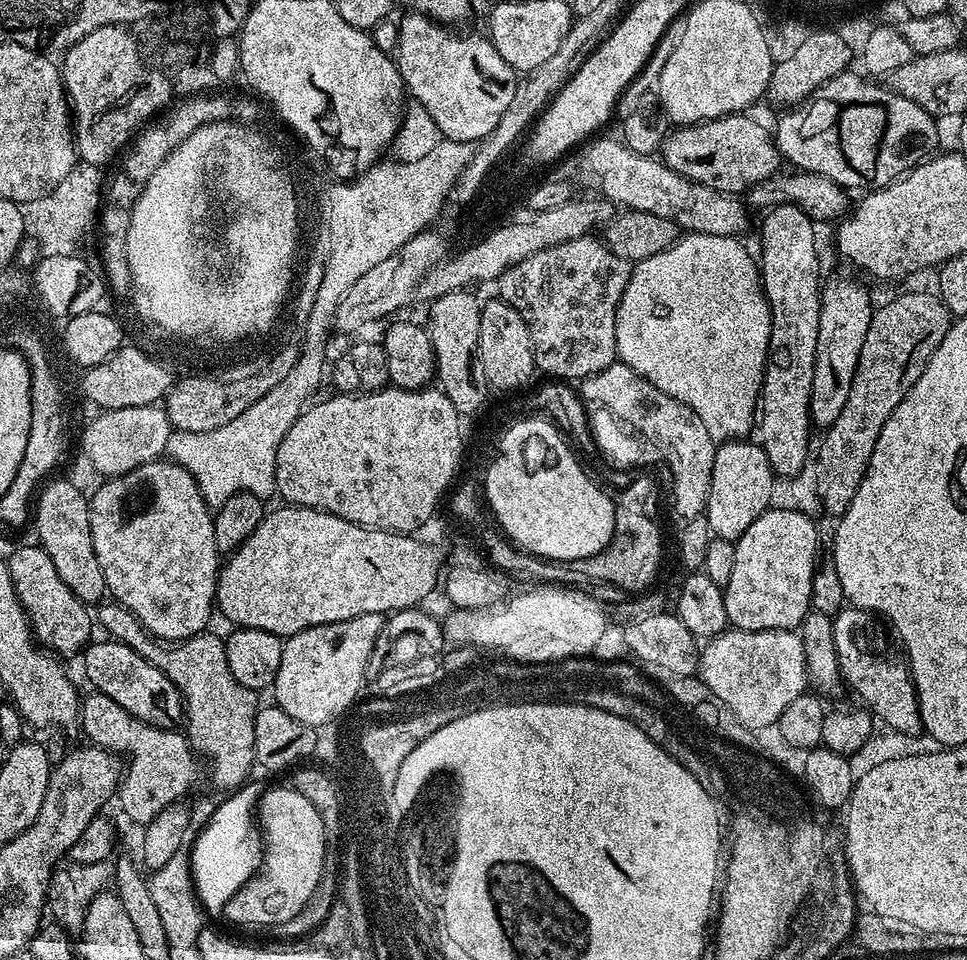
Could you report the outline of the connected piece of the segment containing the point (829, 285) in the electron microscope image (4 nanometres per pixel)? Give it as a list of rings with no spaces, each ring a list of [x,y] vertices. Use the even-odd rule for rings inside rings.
[[[836,276],[833,280],[823,281],[818,314],[818,346],[814,354],[814,386],[810,390],[810,412],[817,429],[827,430],[838,414],[842,414],[842,406],[846,406],[846,397],[854,382],[854,370],[858,370],[862,342],[866,342],[866,330],[870,330],[873,311],[872,296],[862,281],[852,276]]]

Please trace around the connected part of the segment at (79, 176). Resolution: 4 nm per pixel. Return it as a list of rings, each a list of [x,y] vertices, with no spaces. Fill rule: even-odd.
[[[77,161],[50,195],[22,206],[24,233],[38,244],[44,256],[64,257],[77,253],[76,244],[81,242],[86,228],[95,225],[99,213],[104,189],[102,172],[99,165]]]

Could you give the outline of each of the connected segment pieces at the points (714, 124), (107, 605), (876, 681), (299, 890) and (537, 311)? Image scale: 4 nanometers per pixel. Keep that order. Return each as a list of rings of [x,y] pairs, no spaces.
[[[737,114],[677,127],[665,139],[662,149],[664,165],[687,180],[719,192],[747,193],[764,179],[777,175],[782,168],[782,157],[776,148],[773,133],[769,129],[767,132],[750,117],[748,114]]]
[[[104,602],[99,605],[98,624],[109,632],[113,641],[130,646],[146,662],[150,662],[154,667],[162,672],[179,690],[184,704],[183,719],[188,724],[186,735],[192,751],[197,757],[208,759],[206,772],[212,775],[212,784],[216,788],[228,788],[226,790],[236,790],[240,788],[253,774],[252,768],[256,764],[256,751],[254,750],[254,722],[258,711],[257,693],[251,692],[238,678],[234,678],[234,673],[230,671],[230,662],[226,662],[226,650],[224,640],[221,637],[201,634],[192,636],[189,640],[182,640],[165,647],[163,643],[157,641],[152,633],[140,627],[135,615],[126,610],[118,602]]]
[[[851,606],[845,607],[832,621],[834,650],[838,658],[840,674],[845,685],[849,684],[861,696],[863,707],[872,713],[877,721],[885,720],[896,732],[904,736],[921,735],[920,707],[916,697],[916,685],[904,680],[907,672],[892,668],[890,655],[868,652],[869,613]]]
[[[291,786],[268,788],[263,793],[258,807],[258,825],[263,835],[263,860],[260,868],[230,898],[222,916],[224,920],[228,919],[232,924],[241,924],[244,928],[267,930],[276,924],[290,922],[290,918],[294,918],[294,914],[298,914],[302,906],[306,906],[306,898],[314,894],[321,876],[326,871],[325,834],[319,810]]]
[[[591,235],[542,250],[510,266],[500,276],[499,299],[514,306],[514,310],[522,314],[526,330],[530,330],[536,367],[541,373],[548,375],[545,377],[555,378],[560,382],[579,382],[617,363],[616,315],[622,302],[622,294],[632,277],[632,269],[633,265],[611,252],[603,239]]]

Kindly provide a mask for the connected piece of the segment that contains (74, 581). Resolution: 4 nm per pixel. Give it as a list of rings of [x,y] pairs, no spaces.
[[[53,479],[39,493],[34,504],[34,524],[40,535],[39,547],[50,554],[50,562],[54,562],[54,570],[58,570],[58,578],[70,586],[70,590],[83,604],[96,606],[105,599],[104,575],[102,566],[98,566],[98,558],[94,554],[94,542],[90,534],[89,497],[73,486],[71,479]]]

